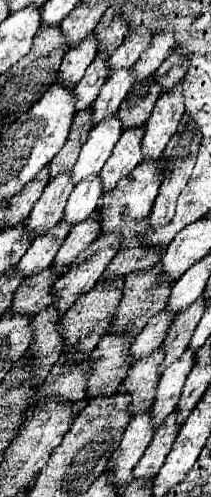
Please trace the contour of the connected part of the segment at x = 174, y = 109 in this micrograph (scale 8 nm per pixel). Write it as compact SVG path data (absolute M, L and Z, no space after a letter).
M175 86L171 92L163 94L151 116L145 122L145 134L141 140L141 154L143 160L155 160L163 154L169 138L175 134L183 112L181 100L181 86Z

